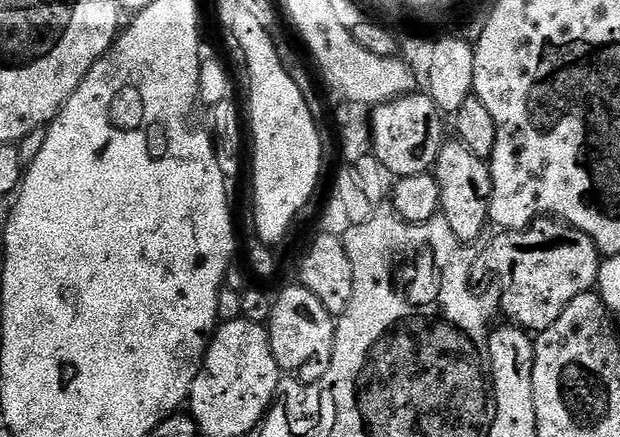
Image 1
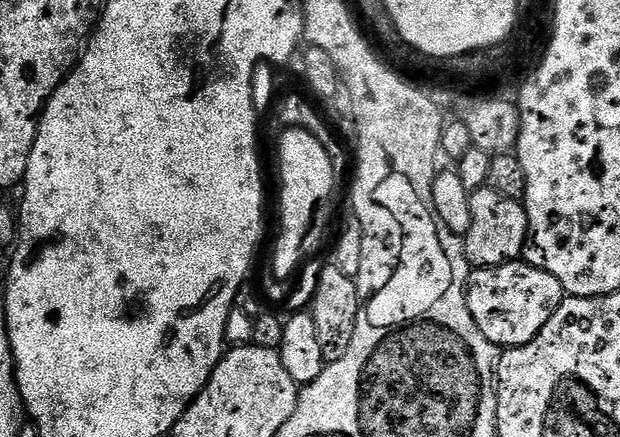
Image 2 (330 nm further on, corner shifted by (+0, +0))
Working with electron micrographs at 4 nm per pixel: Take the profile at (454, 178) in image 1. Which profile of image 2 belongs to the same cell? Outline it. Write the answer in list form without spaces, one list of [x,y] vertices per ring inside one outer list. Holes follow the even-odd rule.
[[[479,188],[470,195],[470,230],[462,239],[472,268],[493,268],[521,259],[528,241],[528,219],[523,203],[498,194],[493,188]]]

